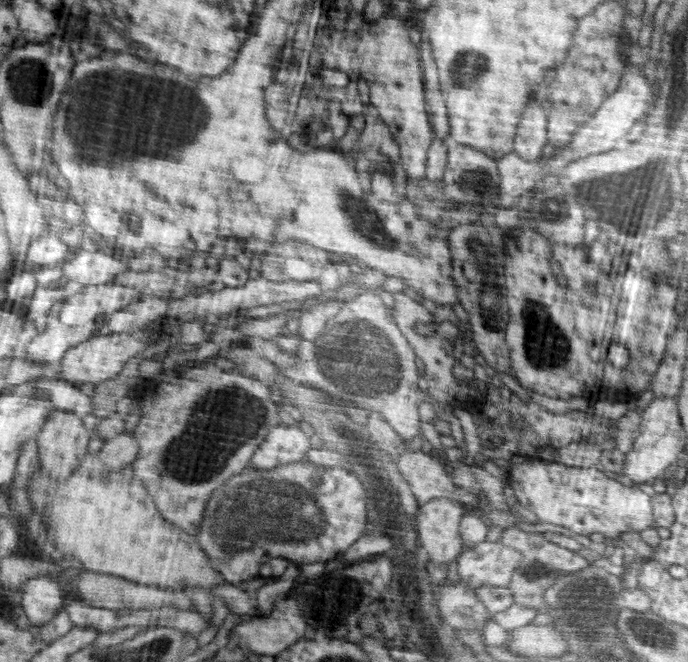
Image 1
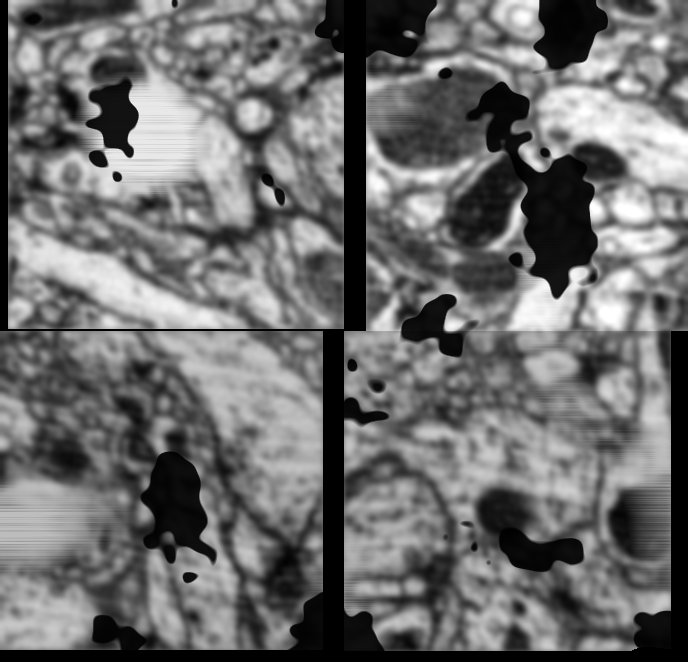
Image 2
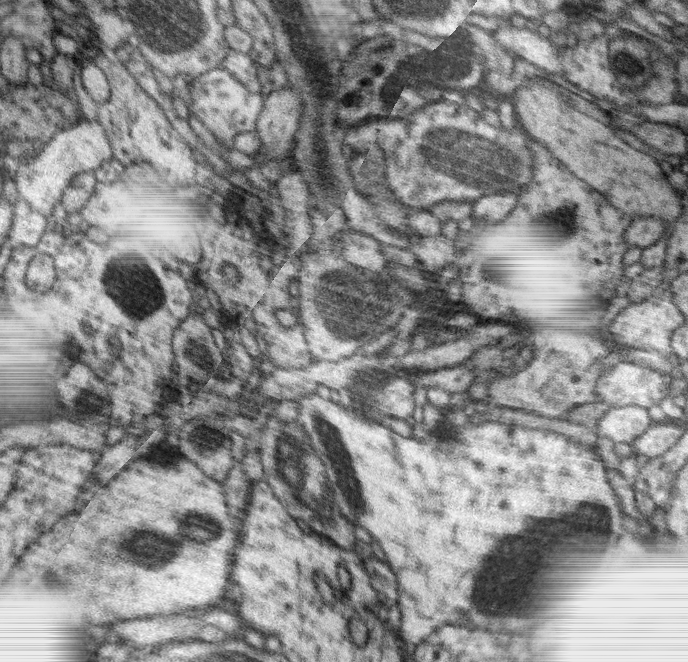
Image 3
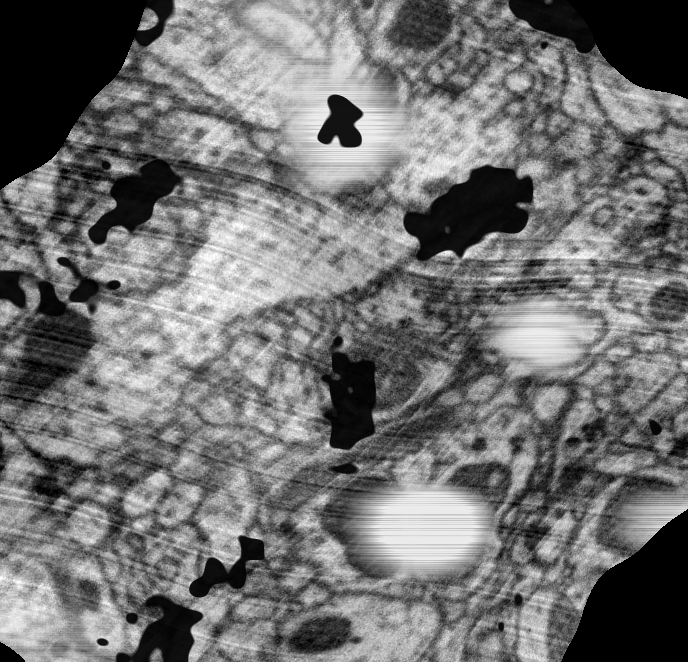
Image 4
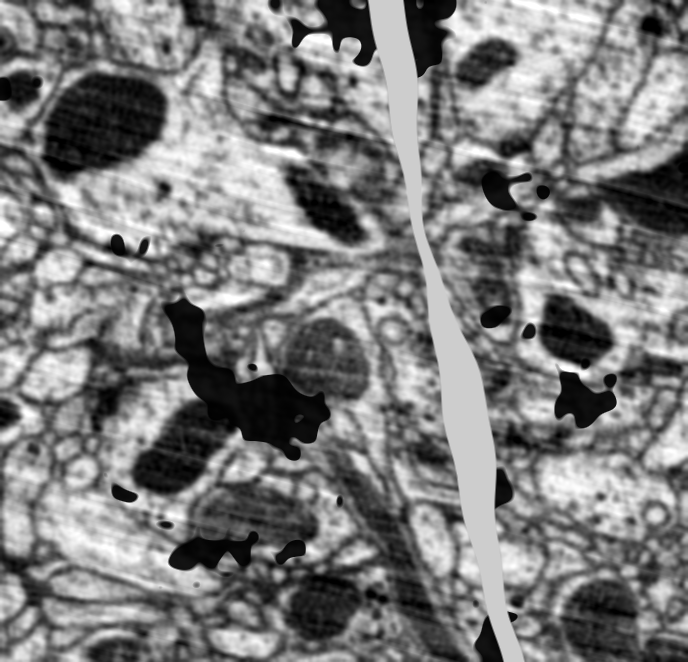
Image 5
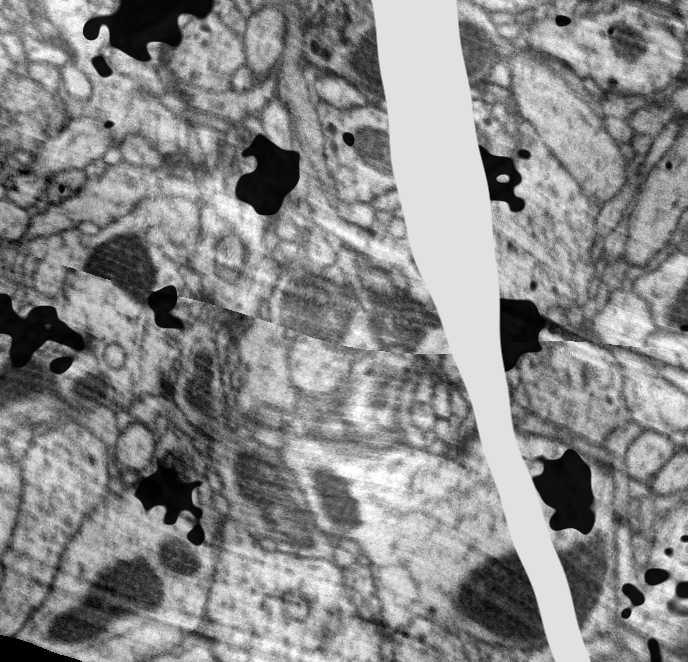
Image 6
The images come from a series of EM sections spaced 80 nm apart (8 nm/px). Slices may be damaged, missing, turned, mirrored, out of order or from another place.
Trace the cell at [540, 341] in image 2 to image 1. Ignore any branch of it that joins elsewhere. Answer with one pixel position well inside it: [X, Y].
[86, 309]

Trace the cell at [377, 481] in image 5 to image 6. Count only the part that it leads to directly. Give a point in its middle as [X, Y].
[542, 236]

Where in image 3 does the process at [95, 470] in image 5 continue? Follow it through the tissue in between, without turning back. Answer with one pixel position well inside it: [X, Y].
[643, 230]

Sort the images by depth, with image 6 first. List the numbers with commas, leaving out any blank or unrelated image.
6, 3, 5, 1, 4, 2

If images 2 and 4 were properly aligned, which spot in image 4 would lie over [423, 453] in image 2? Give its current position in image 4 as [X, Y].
[168, 320]

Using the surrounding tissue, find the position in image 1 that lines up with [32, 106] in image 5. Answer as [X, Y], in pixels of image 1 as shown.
[43, 97]

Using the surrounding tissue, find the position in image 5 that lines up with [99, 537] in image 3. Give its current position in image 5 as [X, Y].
[548, 51]

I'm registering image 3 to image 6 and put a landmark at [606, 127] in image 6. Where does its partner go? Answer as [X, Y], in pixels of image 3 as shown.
[622, 140]

